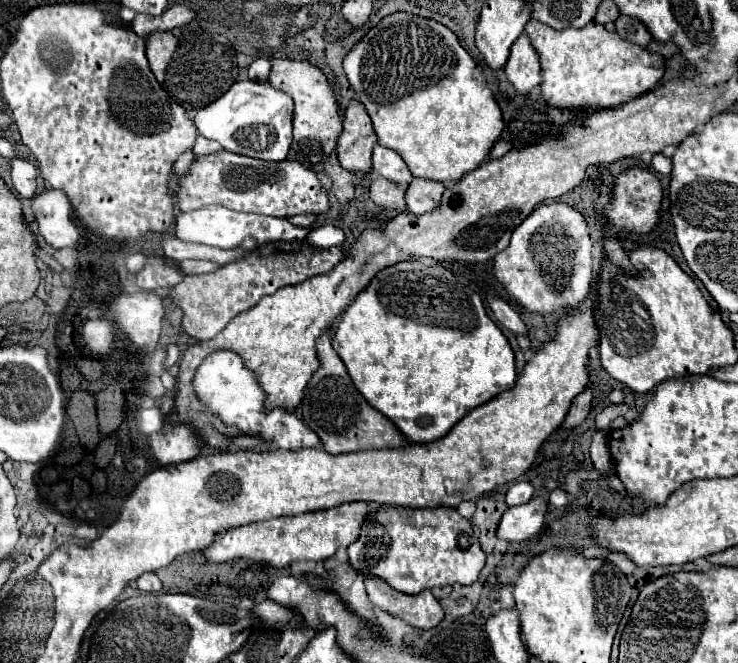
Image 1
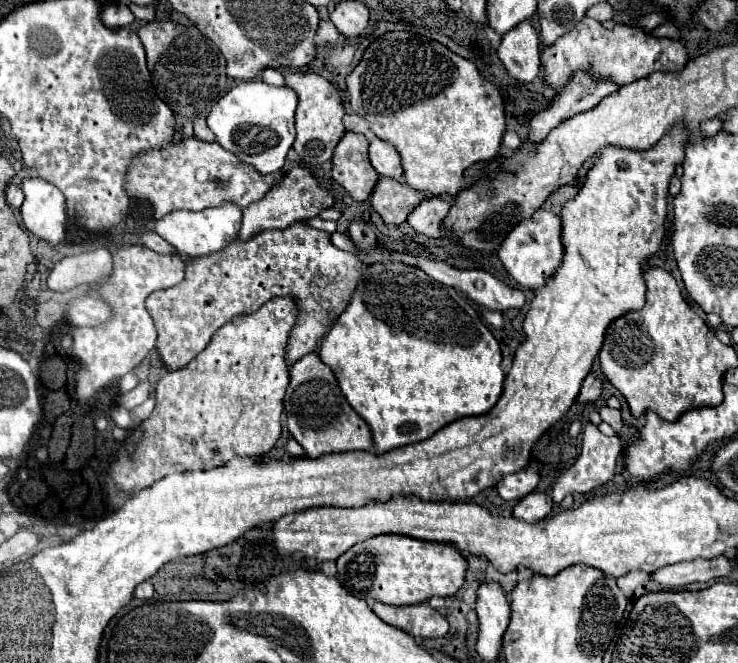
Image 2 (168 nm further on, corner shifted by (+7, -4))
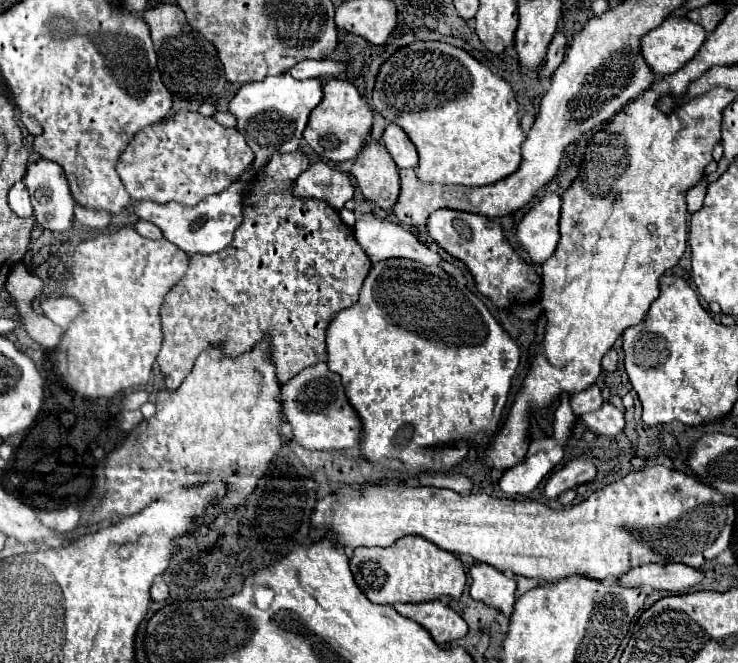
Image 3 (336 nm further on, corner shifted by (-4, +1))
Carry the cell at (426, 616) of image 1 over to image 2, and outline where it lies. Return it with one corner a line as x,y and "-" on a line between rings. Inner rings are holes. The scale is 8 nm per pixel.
378,601
372,605
372,609
380,615
380,619
388,621
388,625
404,629
416,639
444,637
448,633
448,621
428,603
396,607
396,605
386,605

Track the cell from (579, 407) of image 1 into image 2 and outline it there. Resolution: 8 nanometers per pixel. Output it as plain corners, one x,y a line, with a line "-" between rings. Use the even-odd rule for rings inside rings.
590,373
590,375
584,379
584,383
582,383
582,389
580,389
580,395
578,395
576,403
588,403
588,401
596,401
596,399
600,397
600,393
602,393
600,379
598,379
594,373

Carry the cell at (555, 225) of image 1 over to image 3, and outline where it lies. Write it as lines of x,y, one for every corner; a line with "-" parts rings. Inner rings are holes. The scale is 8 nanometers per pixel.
545,192
533,202
517,226
519,244
537,264
543,264
559,242
559,206
561,198
553,192

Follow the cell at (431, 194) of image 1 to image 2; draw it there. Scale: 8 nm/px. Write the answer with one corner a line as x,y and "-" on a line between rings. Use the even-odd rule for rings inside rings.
426,197
410,215
408,223
412,229
428,235
428,237
440,237
440,225
450,209
450,203
446,203
442,197

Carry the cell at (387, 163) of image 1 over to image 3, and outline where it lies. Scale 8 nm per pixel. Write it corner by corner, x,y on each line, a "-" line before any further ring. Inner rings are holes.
389,124
383,132
383,144
397,168
415,168
417,166
417,150
409,136
397,124

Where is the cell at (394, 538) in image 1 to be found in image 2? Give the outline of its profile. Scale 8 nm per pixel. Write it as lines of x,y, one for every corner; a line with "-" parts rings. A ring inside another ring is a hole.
408,535
370,537
348,549
336,563
338,581
352,595
388,605
414,605
428,601
432,595
456,595
468,573
466,557
452,543
428,543

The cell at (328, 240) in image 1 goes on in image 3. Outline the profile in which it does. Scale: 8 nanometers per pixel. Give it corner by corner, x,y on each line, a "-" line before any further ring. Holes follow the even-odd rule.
371,212
357,220
355,238
371,262
387,258
409,258
423,264
441,264
437,252
431,252
409,230
391,220
379,220
377,216
371,216

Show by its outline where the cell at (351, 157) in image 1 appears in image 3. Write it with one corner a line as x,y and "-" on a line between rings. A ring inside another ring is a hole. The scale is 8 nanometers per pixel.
369,140
355,160
351,174
365,200
391,210
399,198
399,170
383,144

